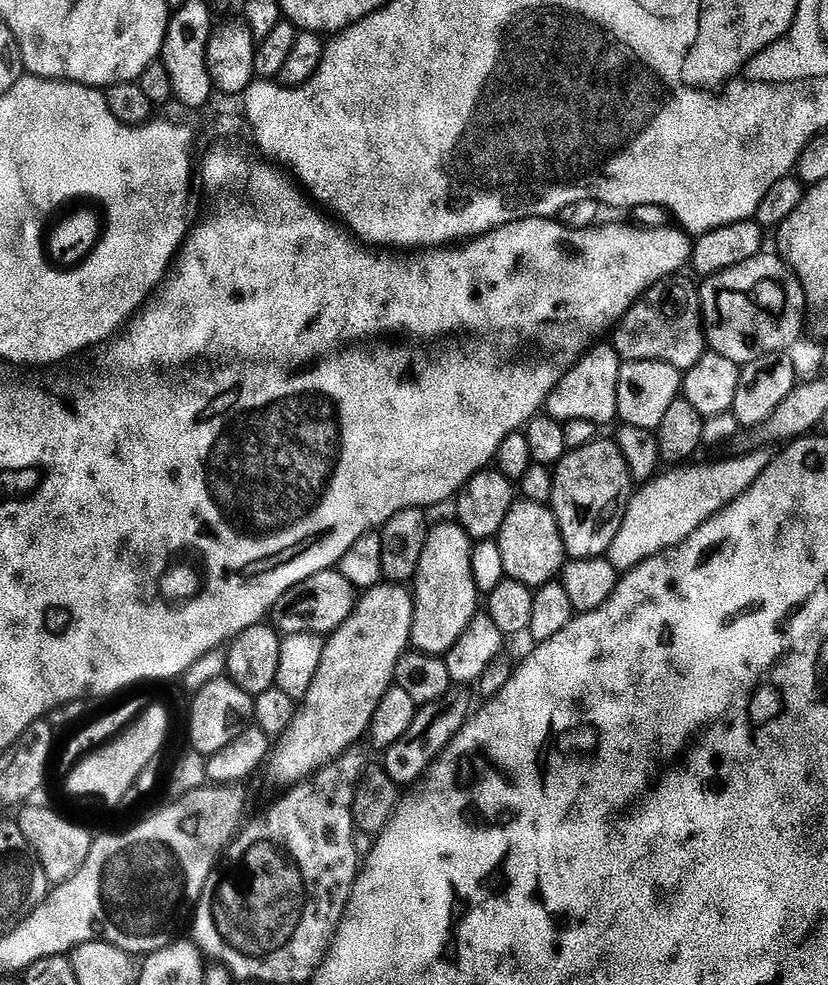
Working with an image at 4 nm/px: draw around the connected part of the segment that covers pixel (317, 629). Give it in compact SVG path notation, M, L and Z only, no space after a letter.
M338 570L319 572L306 578L306 582L284 591L282 598L278 598L278 602L272 607L270 624L284 636L314 634L327 637L337 632L346 622L346 618L350 618L356 608L357 599L358 589L346 582L346 578L342 578Z

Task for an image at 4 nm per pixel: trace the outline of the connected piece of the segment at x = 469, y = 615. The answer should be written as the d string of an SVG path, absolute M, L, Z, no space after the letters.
M433 523L428 530L426 546L422 546L422 562L414 577L414 618L412 619L411 647L428 656L447 657L449 650L462 638L466 626L478 614L478 589L472 569L474 541L464 533L459 523Z

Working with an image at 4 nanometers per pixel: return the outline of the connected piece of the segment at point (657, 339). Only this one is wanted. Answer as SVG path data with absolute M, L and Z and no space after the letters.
M680 278L660 281L633 303L615 325L615 332L614 347L621 361L661 360L681 370L694 366L706 350L704 313L700 310L697 285L683 284Z

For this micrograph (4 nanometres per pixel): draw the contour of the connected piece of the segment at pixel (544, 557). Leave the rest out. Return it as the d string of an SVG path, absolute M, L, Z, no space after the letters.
M523 498L517 499L510 514L506 514L506 522L502 522L498 543L505 577L522 582L533 590L553 583L566 563L562 534L548 504L534 504Z

